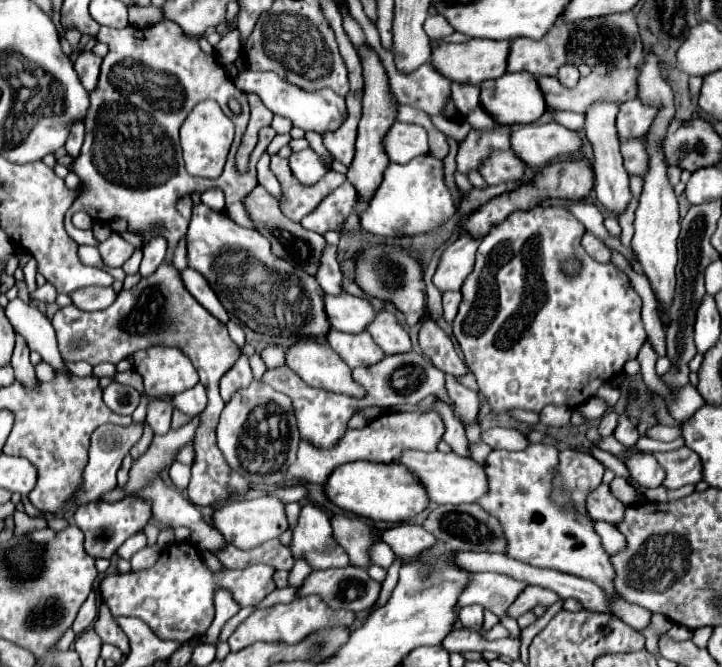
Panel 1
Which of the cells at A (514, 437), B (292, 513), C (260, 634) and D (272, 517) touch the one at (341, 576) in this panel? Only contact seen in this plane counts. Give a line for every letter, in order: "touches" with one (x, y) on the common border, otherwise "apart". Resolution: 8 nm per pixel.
A: apart
B: apart
C: touches (326, 603)
D: apart

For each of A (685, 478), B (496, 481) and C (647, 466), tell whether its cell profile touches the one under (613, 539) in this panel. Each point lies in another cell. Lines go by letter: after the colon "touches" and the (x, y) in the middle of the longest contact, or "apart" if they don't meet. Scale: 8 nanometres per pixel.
A: apart
B: touches (599, 540)
C: apart

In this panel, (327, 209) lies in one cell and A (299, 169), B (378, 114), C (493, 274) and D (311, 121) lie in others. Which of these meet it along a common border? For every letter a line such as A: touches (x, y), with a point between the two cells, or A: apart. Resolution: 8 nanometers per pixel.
A: apart
B: touches (357, 194)
C: apart
D: apart

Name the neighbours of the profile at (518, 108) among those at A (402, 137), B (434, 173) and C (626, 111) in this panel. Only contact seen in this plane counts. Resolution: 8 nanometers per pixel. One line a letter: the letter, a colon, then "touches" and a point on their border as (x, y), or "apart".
A: apart
B: apart
C: apart

